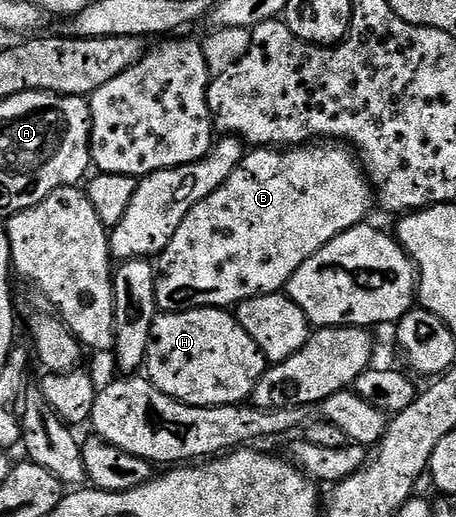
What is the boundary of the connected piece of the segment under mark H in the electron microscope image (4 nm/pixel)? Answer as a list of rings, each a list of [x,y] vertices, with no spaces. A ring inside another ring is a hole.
[[[222,308],[159,312],[151,327],[145,361],[146,379],[157,386],[161,394],[169,394],[169,398],[182,404],[198,408],[242,405],[250,401],[251,392],[268,367],[257,342],[245,334],[230,311]]]

